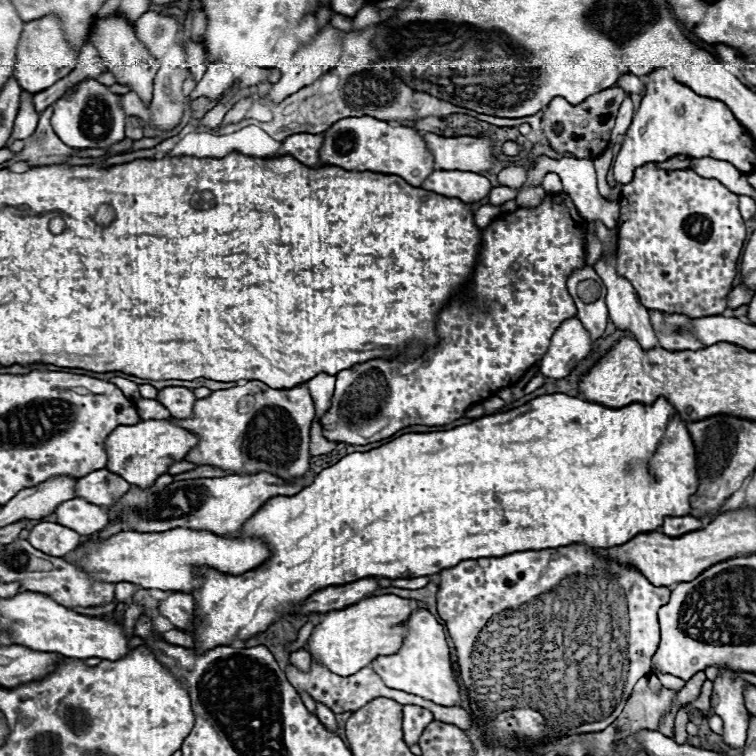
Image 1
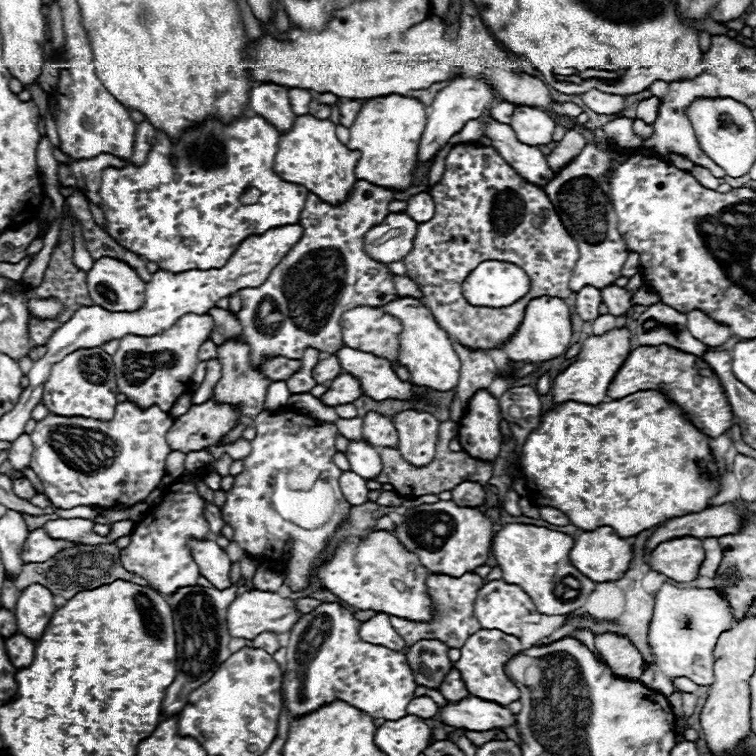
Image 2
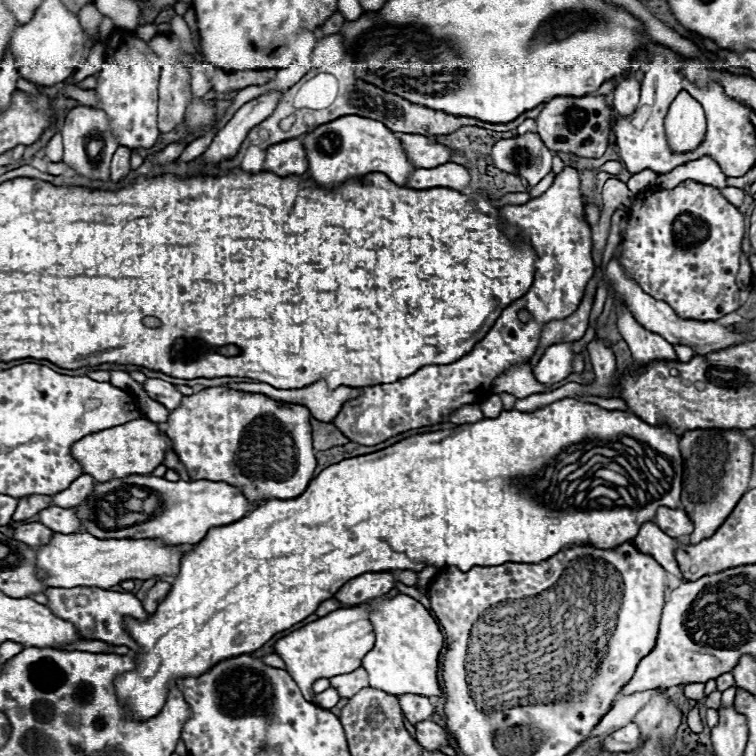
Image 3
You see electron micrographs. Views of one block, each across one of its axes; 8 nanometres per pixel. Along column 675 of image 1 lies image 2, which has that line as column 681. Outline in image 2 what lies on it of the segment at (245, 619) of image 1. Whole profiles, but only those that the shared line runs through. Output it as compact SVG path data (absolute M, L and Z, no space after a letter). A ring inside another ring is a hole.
M640 390L634 392L626 398L620 400L612 400L612 402L604 402L604 404L596 404L596 406L588 406L588 404L580 404L580 402L566 402L556 410L550 410L544 414L544 422L538 430L534 430L524 446L522 446L522 472L526 478L526 488L528 488L528 498L538 504L538 506L554 506L558 510L562 510L562 514L566 514L570 518L570 522L582 530L594 530L600 526L612 526L616 530L616 534L620 538L628 538L628 536L636 536L642 530L648 528L656 528L658 524L676 518L676 516L684 516L688 512L696 512L696 510L704 510L710 506L712 498L720 492L720 482L718 482L718 466L712 458L710 452L710 440L706 434L702 434L682 412L682 408L668 400L668 396L664 396L662 392L656 390Z

